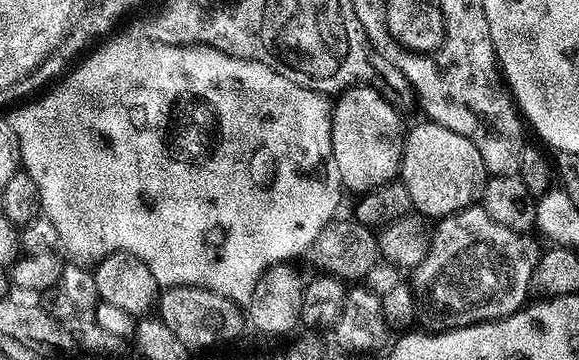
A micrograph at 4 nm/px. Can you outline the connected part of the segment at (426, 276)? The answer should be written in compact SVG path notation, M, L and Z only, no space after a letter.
M479 204L471 205L448 217L439 218L431 230L431 247L426 259L414 270L414 289L437 330L461 329L483 321L501 321L523 309L529 300L528 289L533 288L536 266L540 262L542 246L528 233L518 233L502 223L494 223Z

